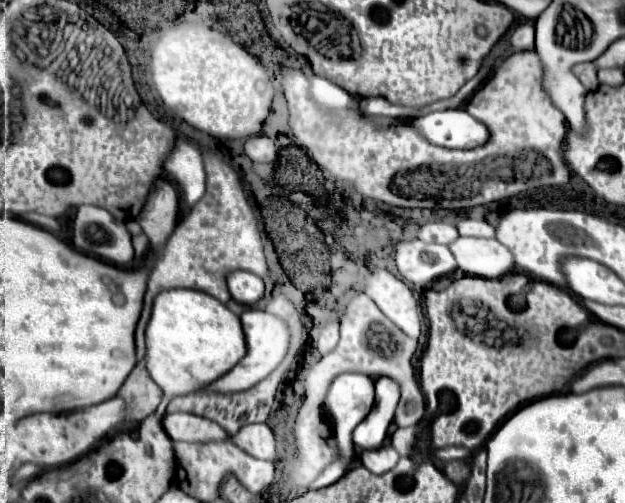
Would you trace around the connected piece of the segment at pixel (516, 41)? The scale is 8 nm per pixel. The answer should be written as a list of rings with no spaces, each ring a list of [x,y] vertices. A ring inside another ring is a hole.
[[[526,22],[526,24],[518,26],[510,34],[510,46],[514,48],[514,52],[522,52],[522,50],[534,46],[534,24]]]

